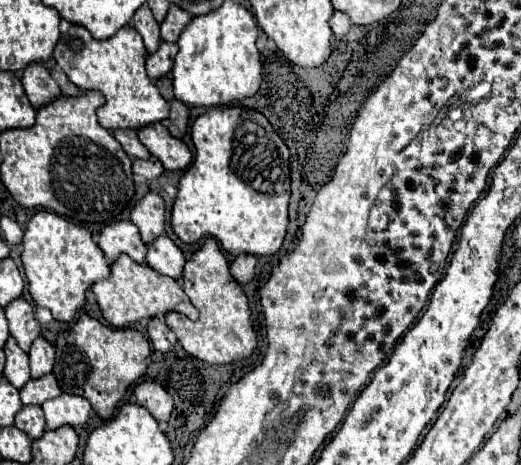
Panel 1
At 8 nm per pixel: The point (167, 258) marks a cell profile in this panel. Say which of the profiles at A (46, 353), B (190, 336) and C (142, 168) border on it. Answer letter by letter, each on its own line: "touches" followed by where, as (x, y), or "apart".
A: apart
B: touches (182, 268)
C: apart

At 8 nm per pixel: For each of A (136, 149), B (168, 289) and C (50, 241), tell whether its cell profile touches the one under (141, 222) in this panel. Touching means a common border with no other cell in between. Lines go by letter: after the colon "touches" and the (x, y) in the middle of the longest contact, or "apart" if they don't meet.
A: apart
B: apart
C: apart

